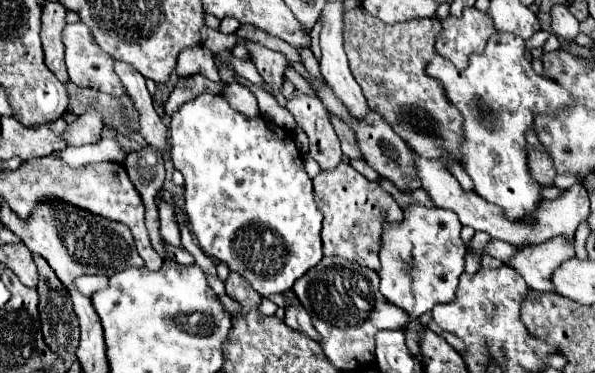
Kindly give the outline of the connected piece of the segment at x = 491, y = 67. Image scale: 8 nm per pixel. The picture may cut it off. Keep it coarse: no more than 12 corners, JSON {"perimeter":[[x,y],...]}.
{"perimeter":[[497,32],[459,72],[437,56],[465,118],[461,166],[513,220],[543,198],[525,130],[573,98]]}

